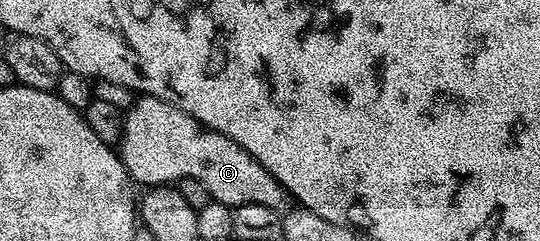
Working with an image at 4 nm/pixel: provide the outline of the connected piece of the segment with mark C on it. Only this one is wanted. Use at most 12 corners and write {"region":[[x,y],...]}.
{"region":[[147,95],[118,152],[137,186],[189,177],[223,205],[290,208],[238,143]]}

